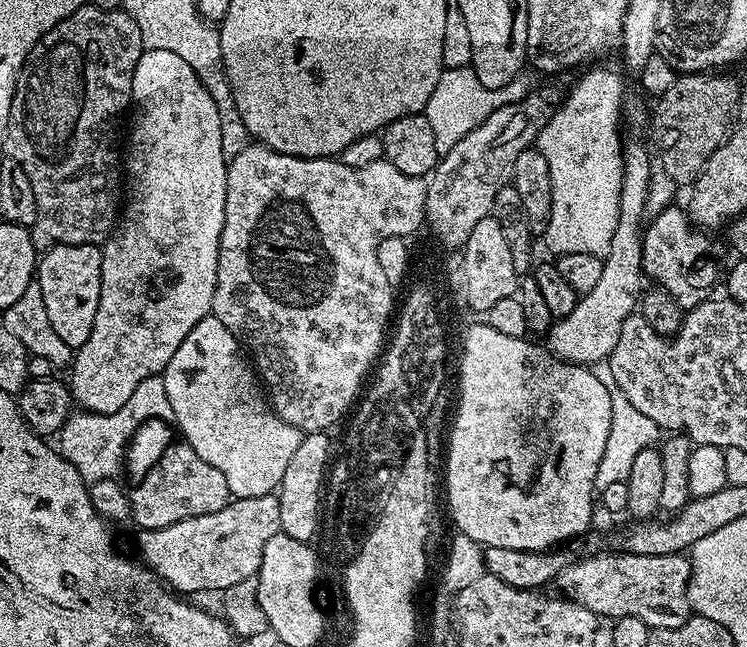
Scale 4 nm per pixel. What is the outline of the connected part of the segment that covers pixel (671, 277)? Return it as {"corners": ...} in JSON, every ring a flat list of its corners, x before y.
{"corners":[[683,207,664,208,647,221,642,242,644,275,653,285,672,295,680,308,697,308,713,295,712,287,715,284,717,287,721,279,720,244,712,236,715,235,697,228]]}

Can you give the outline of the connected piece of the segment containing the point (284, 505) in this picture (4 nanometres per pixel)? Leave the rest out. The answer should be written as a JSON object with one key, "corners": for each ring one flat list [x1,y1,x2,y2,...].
{"corners":[[310,432,301,435,298,442,298,450,290,458,286,465,286,474,282,474,282,482,278,489,280,498,280,531,285,532,290,538,298,538,305,542,315,541,316,531,321,531,320,512,322,505,322,493,325,491,323,475,329,472,330,461,328,455,331,452,333,441,328,432]]}

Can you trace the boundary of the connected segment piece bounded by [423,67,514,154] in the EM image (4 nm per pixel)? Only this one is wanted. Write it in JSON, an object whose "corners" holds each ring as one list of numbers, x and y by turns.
{"corners":[[471,67,445,68,438,78,438,86,434,86,434,94,430,94,430,102,423,111,434,130,434,146,441,154,448,152,459,140,466,138,466,134,470,134,474,126,481,124,485,116,498,106,510,103,513,98,511,91,482,86]]}

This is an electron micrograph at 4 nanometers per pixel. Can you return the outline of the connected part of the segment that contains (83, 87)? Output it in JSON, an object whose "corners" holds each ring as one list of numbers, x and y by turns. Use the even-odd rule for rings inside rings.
{"corners":[[85,3,84,7,74,10,62,22,58,22,36,43,34,50,26,58,20,71,20,77,14,90,14,98,10,106,10,118,6,126,6,138,2,142,3,155,7,159,18,162,22,170,26,170,26,178,30,178,30,187,34,190,34,202,38,202,38,214,30,229,32,241,37,250,56,248,59,244,78,246,79,244,103,245,112,235,122,212,122,148,116,145,116,131,120,128,120,115,124,107,129,107,132,98,132,79,138,66,138,58,146,51,142,42,142,34,138,34,138,22,130,18,123,10,102,10,95,3]]}

